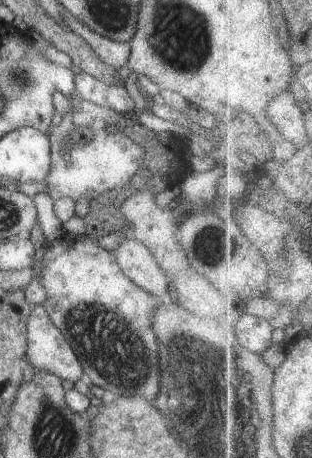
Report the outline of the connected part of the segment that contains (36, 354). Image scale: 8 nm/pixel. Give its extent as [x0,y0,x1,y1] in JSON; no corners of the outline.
[25,305,83,383]

